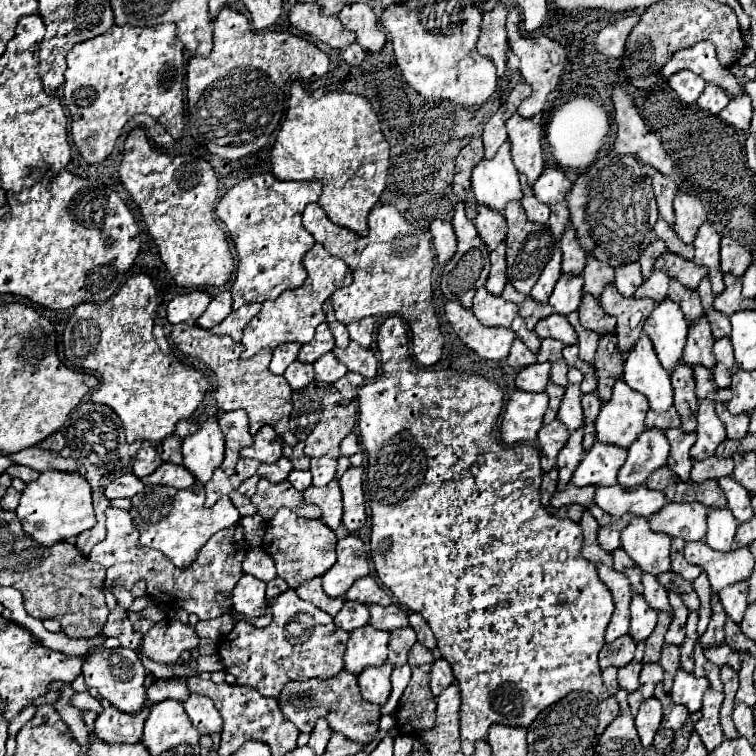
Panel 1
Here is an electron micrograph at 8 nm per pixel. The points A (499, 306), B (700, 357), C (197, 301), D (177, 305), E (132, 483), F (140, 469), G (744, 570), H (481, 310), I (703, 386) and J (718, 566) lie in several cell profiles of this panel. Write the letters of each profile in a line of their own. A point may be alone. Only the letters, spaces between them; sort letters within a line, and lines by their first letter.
A H
B
C D
E
F
G J
I

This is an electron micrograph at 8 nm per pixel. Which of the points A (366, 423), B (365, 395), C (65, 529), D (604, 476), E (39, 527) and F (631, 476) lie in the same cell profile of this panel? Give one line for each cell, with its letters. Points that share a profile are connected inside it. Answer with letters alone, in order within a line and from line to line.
A B
C E
D
F

